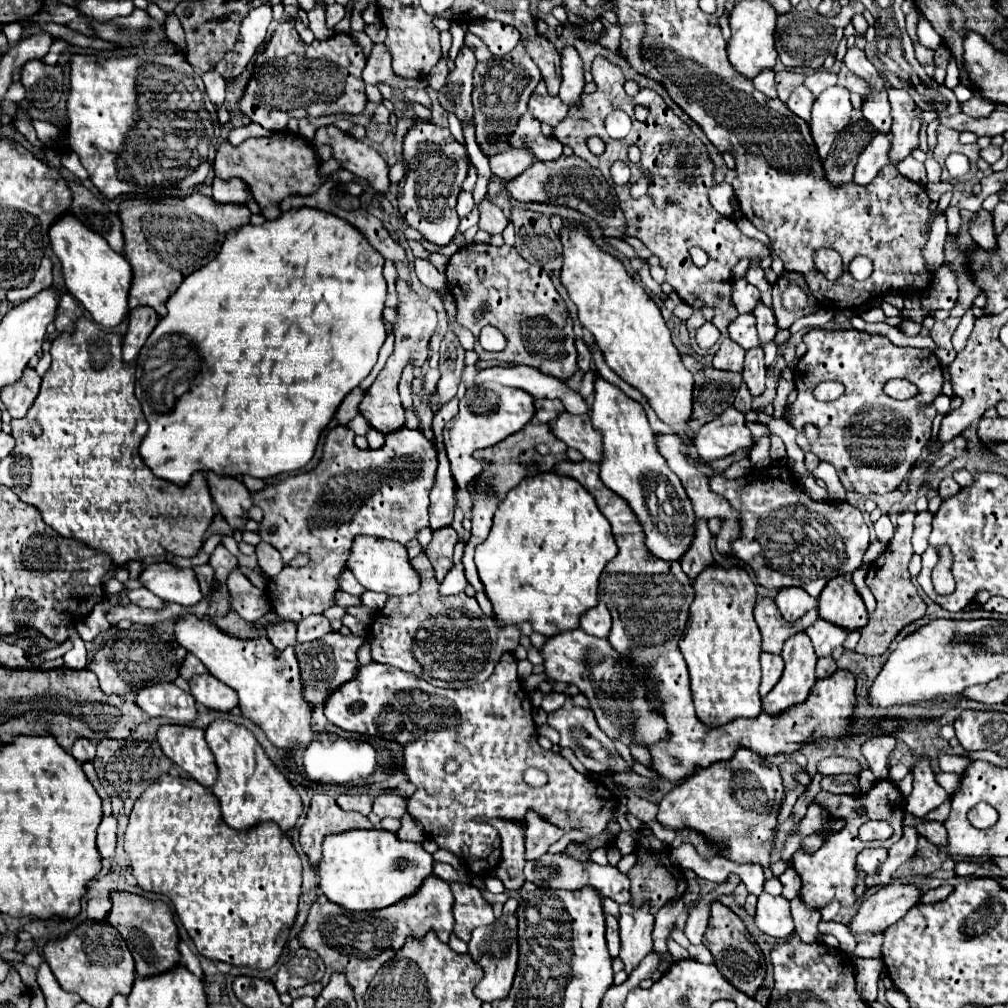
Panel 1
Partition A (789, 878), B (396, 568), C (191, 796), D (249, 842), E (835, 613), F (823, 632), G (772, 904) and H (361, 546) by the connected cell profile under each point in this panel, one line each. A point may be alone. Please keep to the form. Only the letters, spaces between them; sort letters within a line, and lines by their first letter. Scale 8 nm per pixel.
A
B H
C D
E
F
G

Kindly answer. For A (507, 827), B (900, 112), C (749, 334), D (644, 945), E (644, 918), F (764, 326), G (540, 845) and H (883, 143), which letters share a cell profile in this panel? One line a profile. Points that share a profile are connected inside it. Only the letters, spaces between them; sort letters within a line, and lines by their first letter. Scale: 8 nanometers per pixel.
A
B
C
D E
F
G
H

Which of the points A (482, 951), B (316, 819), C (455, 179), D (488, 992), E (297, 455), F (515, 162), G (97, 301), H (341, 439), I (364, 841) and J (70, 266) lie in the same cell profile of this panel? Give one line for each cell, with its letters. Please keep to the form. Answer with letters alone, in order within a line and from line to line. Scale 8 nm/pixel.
A D
B
C
E
F
G J
H
I

